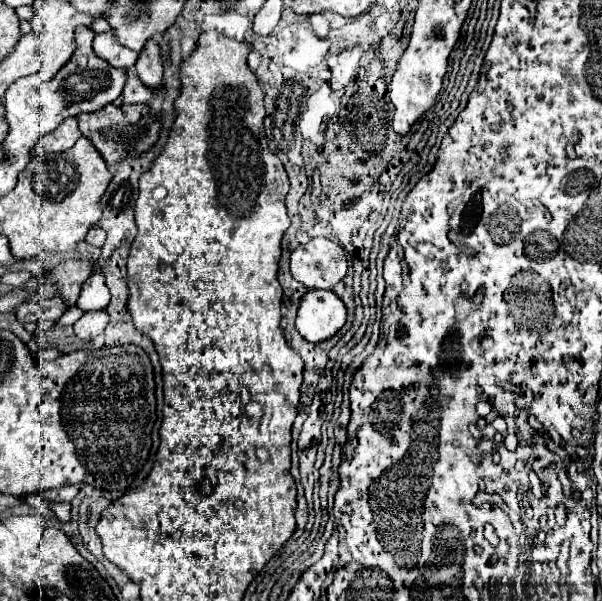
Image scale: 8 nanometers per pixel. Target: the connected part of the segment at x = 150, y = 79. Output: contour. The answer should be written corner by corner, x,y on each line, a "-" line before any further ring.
153,38
139,52
135,68
137,68
137,76
141,78
143,84
147,84
151,88
159,88
161,86
161,80
163,80
161,48
159,48
159,44

